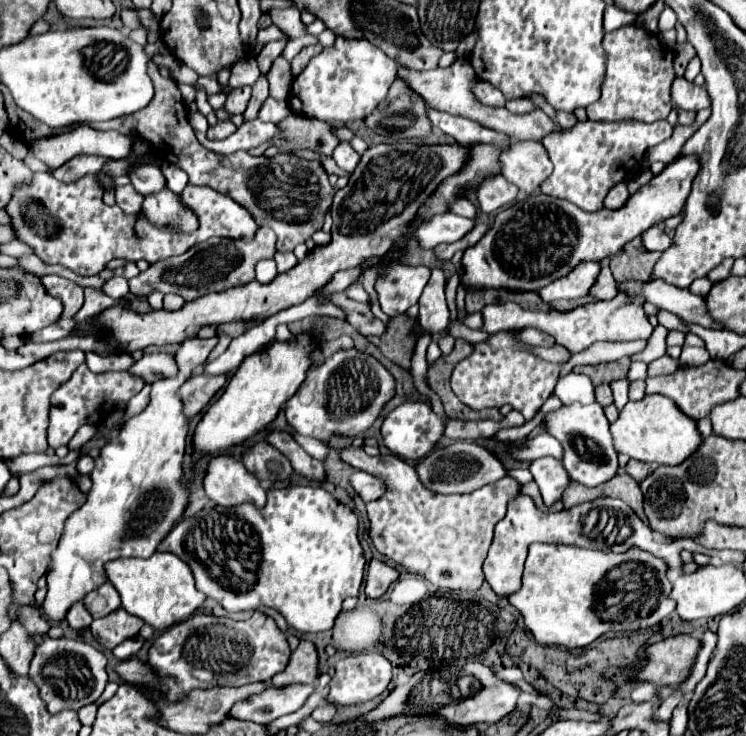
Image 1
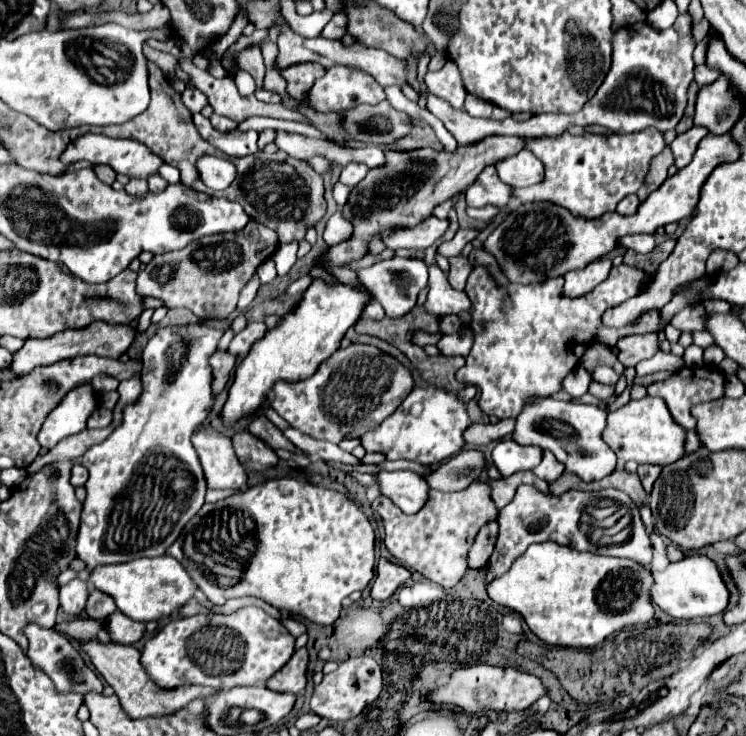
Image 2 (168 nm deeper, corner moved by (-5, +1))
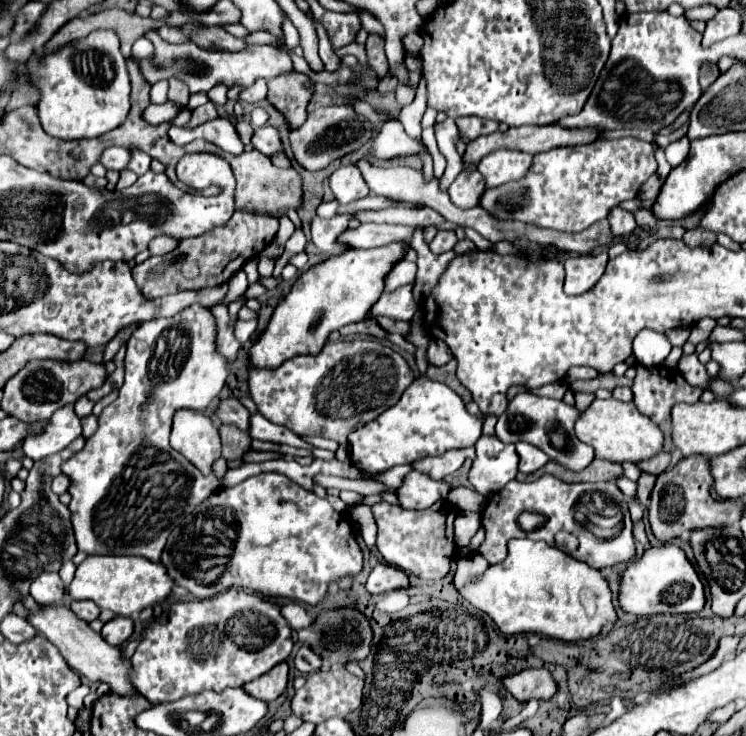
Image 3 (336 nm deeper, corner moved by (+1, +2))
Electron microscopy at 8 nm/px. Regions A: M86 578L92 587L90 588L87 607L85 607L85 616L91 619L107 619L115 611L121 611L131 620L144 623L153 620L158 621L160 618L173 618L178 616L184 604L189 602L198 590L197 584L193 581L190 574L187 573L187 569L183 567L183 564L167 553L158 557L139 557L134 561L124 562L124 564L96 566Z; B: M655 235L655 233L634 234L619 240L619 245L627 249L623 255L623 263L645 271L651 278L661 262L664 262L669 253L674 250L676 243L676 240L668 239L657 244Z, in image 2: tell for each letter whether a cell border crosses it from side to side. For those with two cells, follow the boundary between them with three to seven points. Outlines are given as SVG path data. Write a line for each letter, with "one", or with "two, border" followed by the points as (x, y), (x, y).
A: two, border (91, 587), (96, 587), (104, 593), (108, 593), (114, 600), (118, 610)
B: two, border (657, 244), (648, 253), (638, 253), (633, 249), (627, 249)

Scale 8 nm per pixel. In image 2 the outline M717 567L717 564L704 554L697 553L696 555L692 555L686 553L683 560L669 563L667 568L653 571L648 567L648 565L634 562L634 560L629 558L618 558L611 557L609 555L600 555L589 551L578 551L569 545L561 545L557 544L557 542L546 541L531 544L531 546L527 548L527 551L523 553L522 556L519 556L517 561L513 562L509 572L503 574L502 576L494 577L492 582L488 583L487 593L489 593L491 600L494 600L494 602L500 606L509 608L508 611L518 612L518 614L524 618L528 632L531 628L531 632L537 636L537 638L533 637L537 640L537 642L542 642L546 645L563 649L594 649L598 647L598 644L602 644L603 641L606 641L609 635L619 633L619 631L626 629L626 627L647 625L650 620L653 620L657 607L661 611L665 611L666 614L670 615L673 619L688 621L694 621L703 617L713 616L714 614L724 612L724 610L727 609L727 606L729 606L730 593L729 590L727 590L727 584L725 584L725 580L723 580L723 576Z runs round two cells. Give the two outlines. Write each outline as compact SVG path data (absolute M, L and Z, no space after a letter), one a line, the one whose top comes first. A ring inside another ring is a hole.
M546 541L531 544L509 572L488 583L487 593L508 611L518 612L537 642L563 649L594 649L613 633L653 620L652 571L629 558L578 551Z
M687 554L683 560L669 563L664 569L652 571L654 585L651 591L656 608L673 619L694 621L724 612L729 606L729 590L717 564L705 556Z

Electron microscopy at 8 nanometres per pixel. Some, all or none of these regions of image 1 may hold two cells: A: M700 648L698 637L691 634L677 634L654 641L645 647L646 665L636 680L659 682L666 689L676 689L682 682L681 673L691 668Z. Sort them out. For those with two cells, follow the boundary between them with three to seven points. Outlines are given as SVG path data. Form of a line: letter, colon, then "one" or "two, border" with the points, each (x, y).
A: one

